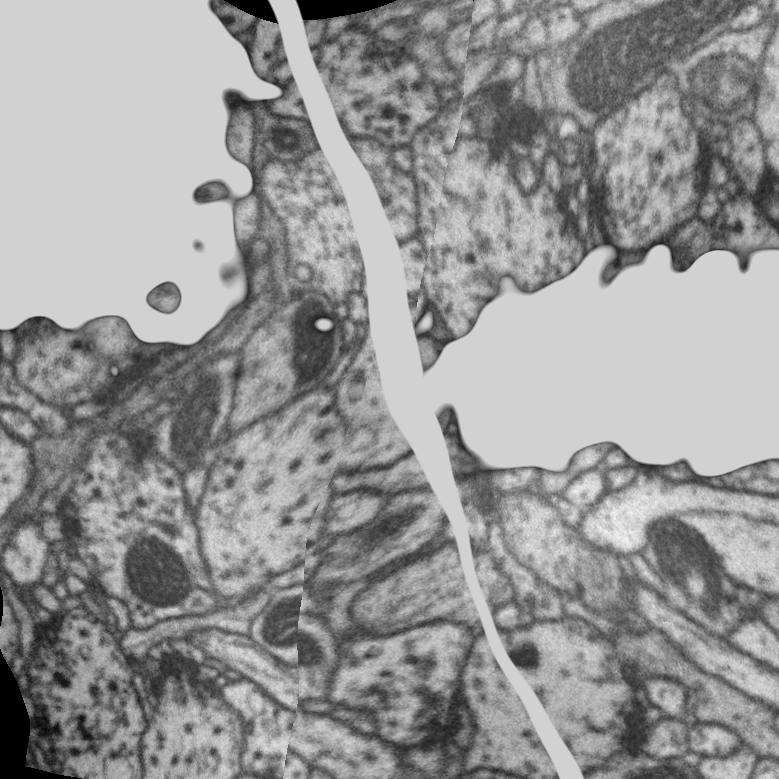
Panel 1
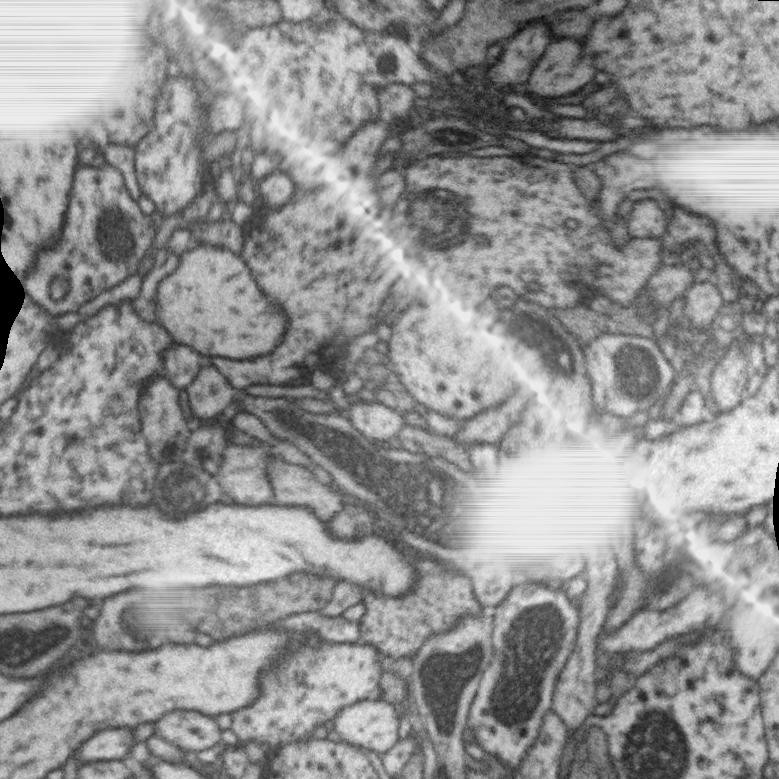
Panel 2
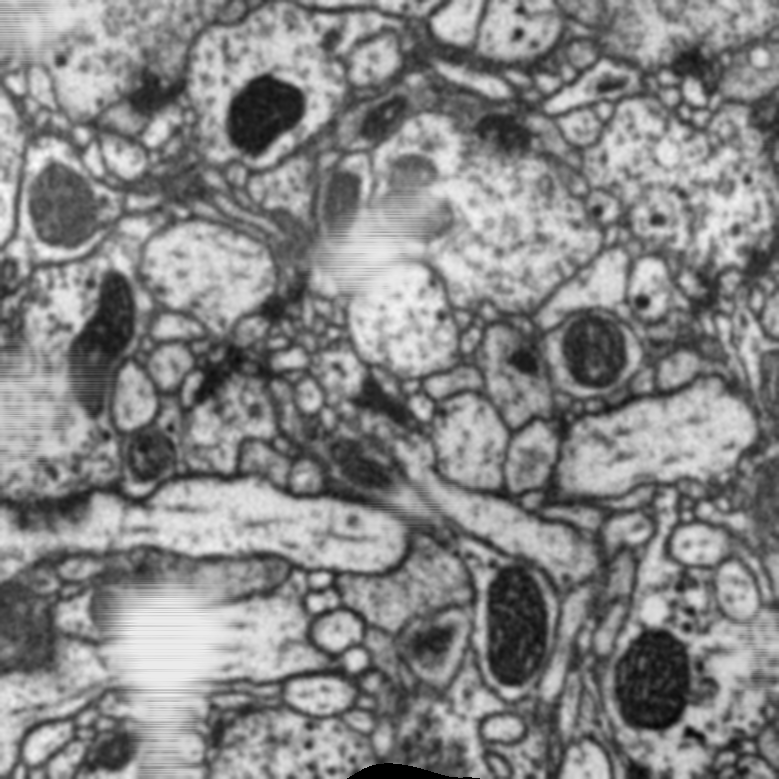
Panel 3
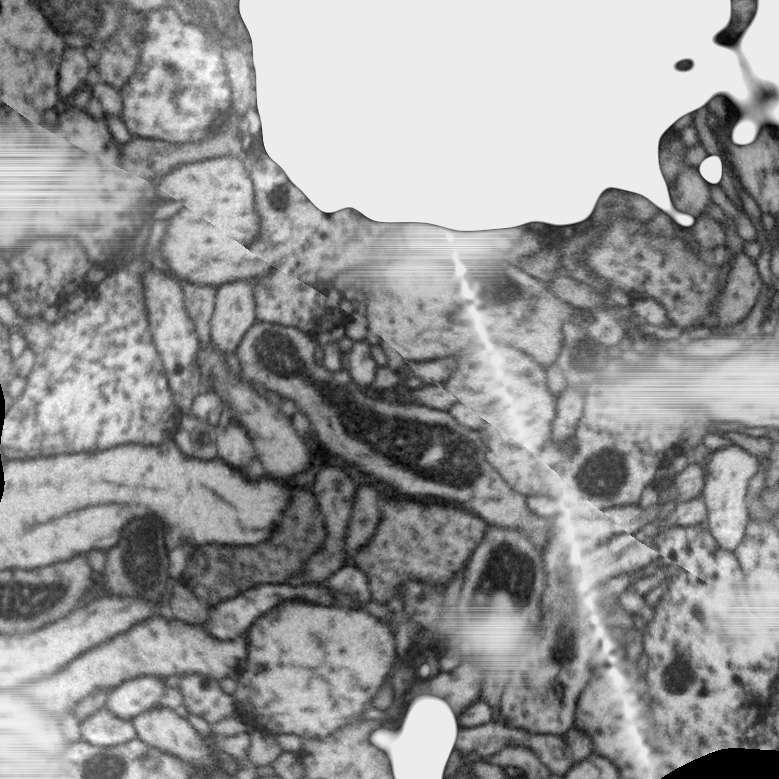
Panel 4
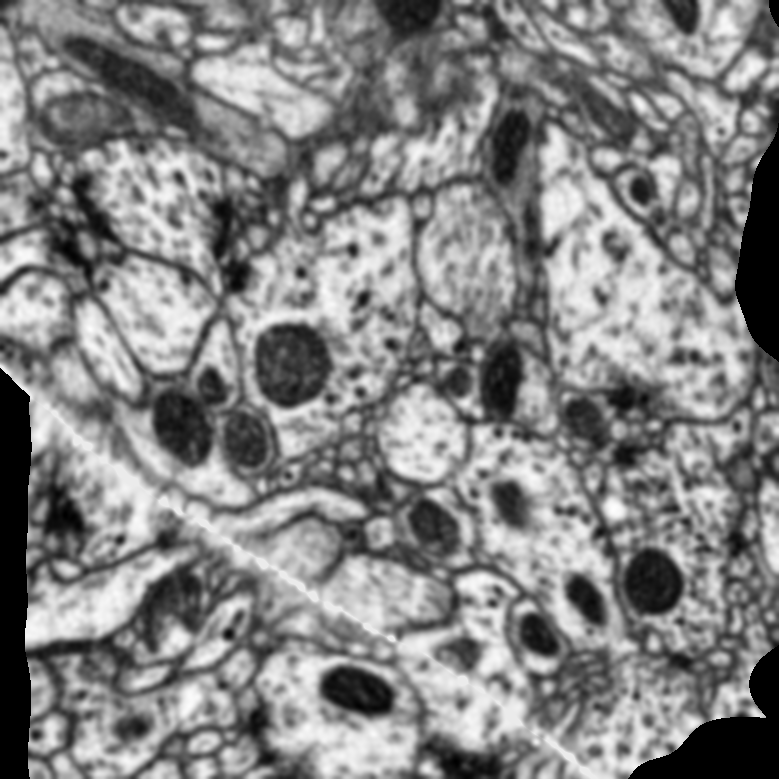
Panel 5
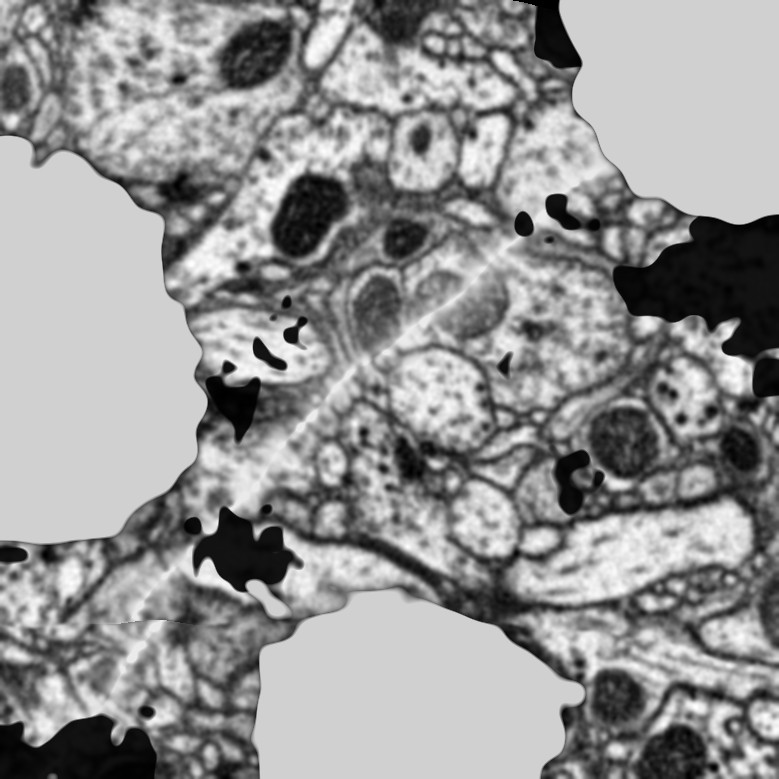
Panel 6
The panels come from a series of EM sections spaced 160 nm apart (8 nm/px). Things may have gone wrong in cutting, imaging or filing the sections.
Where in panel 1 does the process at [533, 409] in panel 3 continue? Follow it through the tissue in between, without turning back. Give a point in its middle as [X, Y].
[300, 345]

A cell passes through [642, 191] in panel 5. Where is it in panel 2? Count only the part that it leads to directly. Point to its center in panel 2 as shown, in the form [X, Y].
[649, 223]

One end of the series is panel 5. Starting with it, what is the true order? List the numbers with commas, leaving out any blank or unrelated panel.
5, 1, 4, 2, 3, 6

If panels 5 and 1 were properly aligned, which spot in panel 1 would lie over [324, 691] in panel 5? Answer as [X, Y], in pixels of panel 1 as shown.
[558, 658]

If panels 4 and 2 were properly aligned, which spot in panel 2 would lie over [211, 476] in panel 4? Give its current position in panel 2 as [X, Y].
[211, 512]

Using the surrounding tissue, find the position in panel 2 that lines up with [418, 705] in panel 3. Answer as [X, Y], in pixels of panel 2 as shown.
[429, 741]

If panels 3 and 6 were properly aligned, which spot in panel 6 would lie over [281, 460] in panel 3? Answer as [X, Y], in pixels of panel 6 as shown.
[300, 498]

